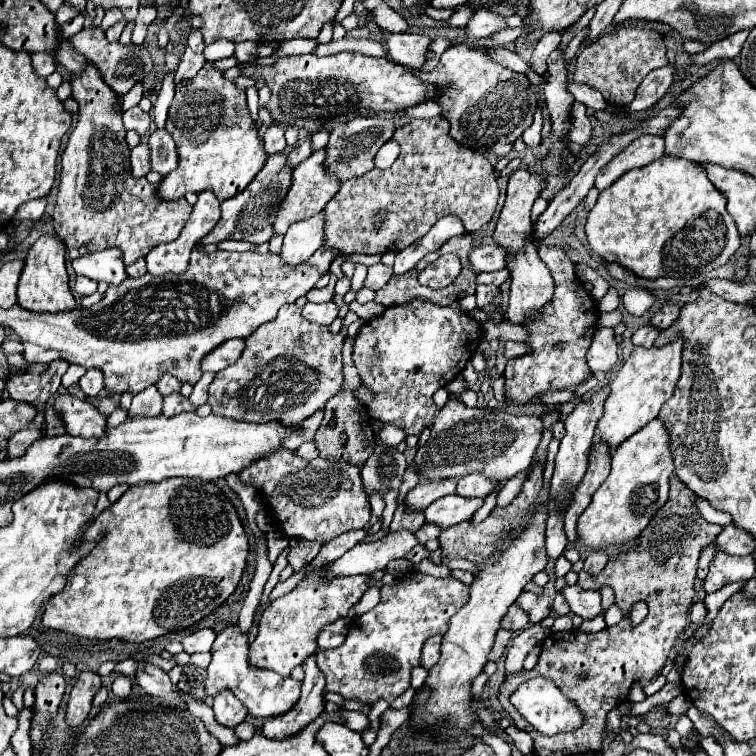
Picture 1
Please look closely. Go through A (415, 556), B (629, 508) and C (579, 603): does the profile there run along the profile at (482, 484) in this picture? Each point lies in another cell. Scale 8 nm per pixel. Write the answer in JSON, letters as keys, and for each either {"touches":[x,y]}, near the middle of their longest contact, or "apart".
{"A":"apart","B":"apart","C":"apart"}

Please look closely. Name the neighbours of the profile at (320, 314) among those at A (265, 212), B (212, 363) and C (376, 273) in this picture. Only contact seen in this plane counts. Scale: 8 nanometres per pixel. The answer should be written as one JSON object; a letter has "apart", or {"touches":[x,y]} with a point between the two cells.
{"A":"apart","B":"apart","C":"apart"}

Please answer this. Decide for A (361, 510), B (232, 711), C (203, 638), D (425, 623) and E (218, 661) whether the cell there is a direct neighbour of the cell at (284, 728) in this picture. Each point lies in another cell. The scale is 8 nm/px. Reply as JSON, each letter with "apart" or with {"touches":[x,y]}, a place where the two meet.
{"A":"apart","B":"apart","C":"apart","D":{"touches":[321,671]},"E":{"touches":[291,706]}}

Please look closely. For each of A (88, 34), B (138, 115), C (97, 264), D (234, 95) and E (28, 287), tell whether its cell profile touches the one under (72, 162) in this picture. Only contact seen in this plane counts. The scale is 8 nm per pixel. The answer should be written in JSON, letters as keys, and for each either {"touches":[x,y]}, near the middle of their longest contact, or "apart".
{"A":{"touches":[102,78]},"B":{"touches":[123,122]},"C":{"touches":[111,247]},"D":{"touches":[166,199]},"E":{"touches":[61,240]}}

